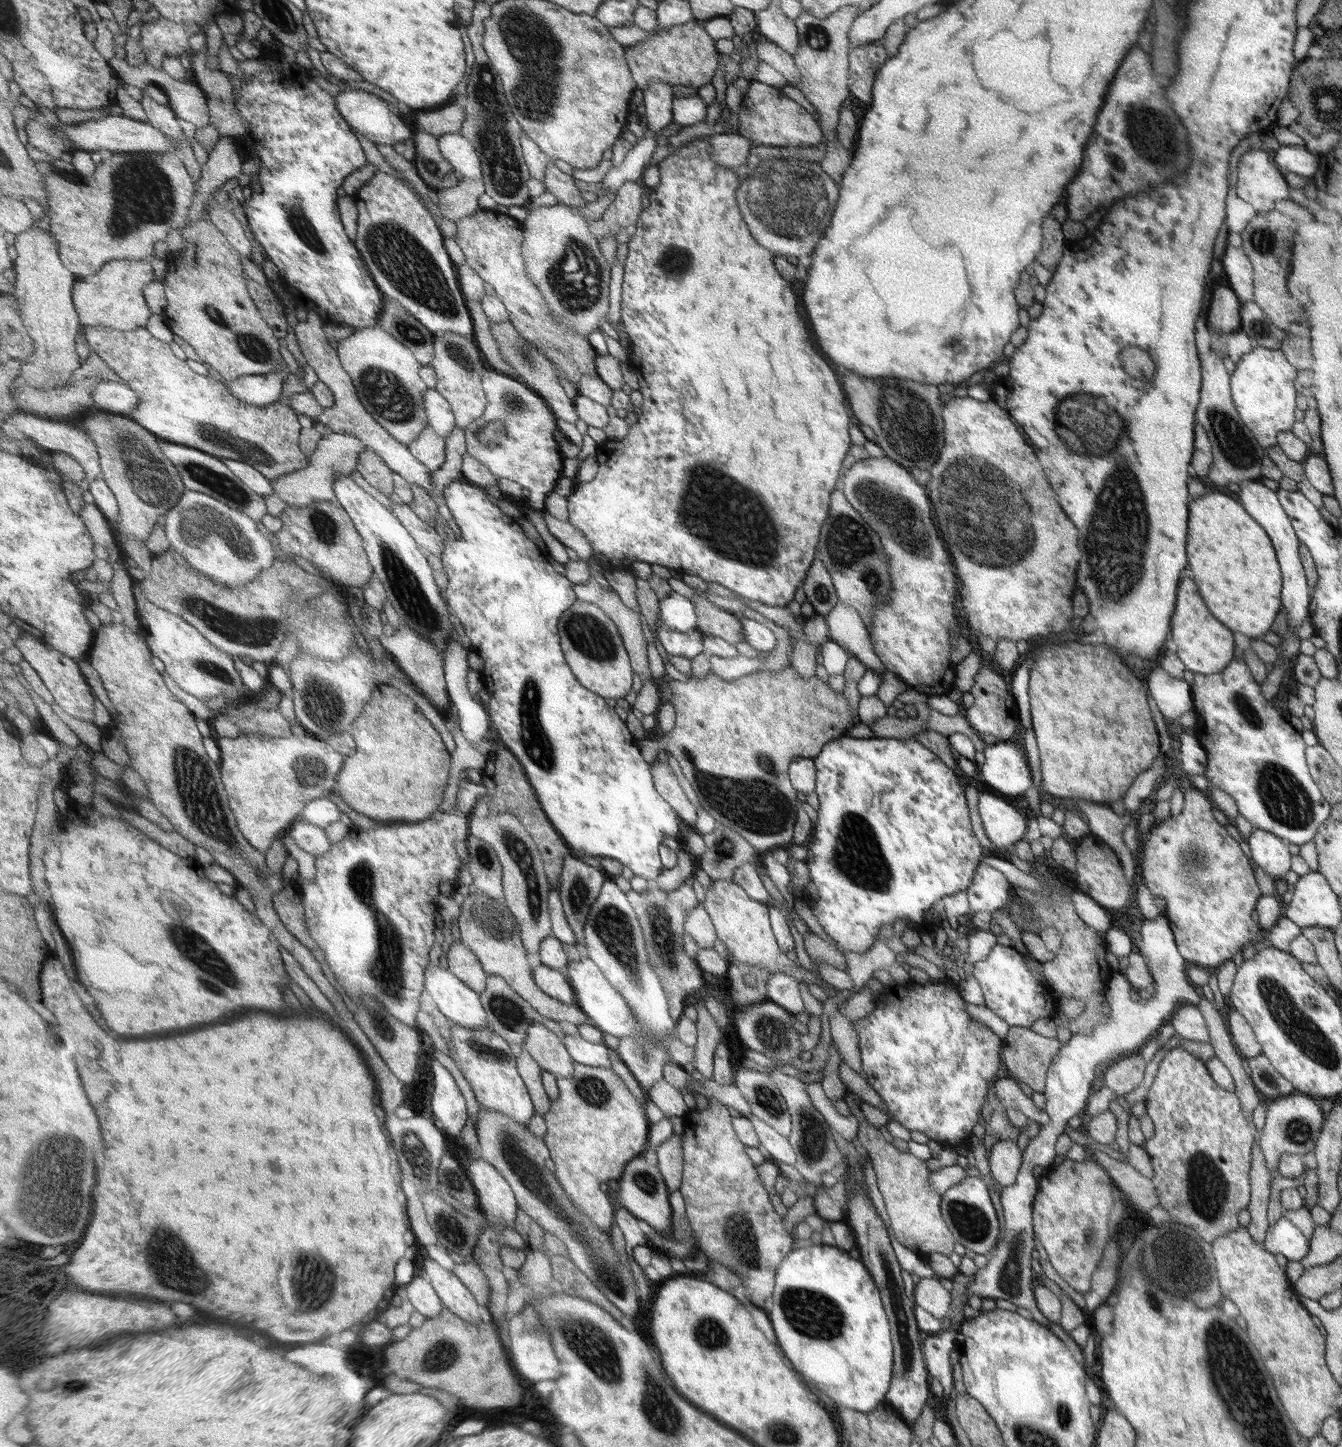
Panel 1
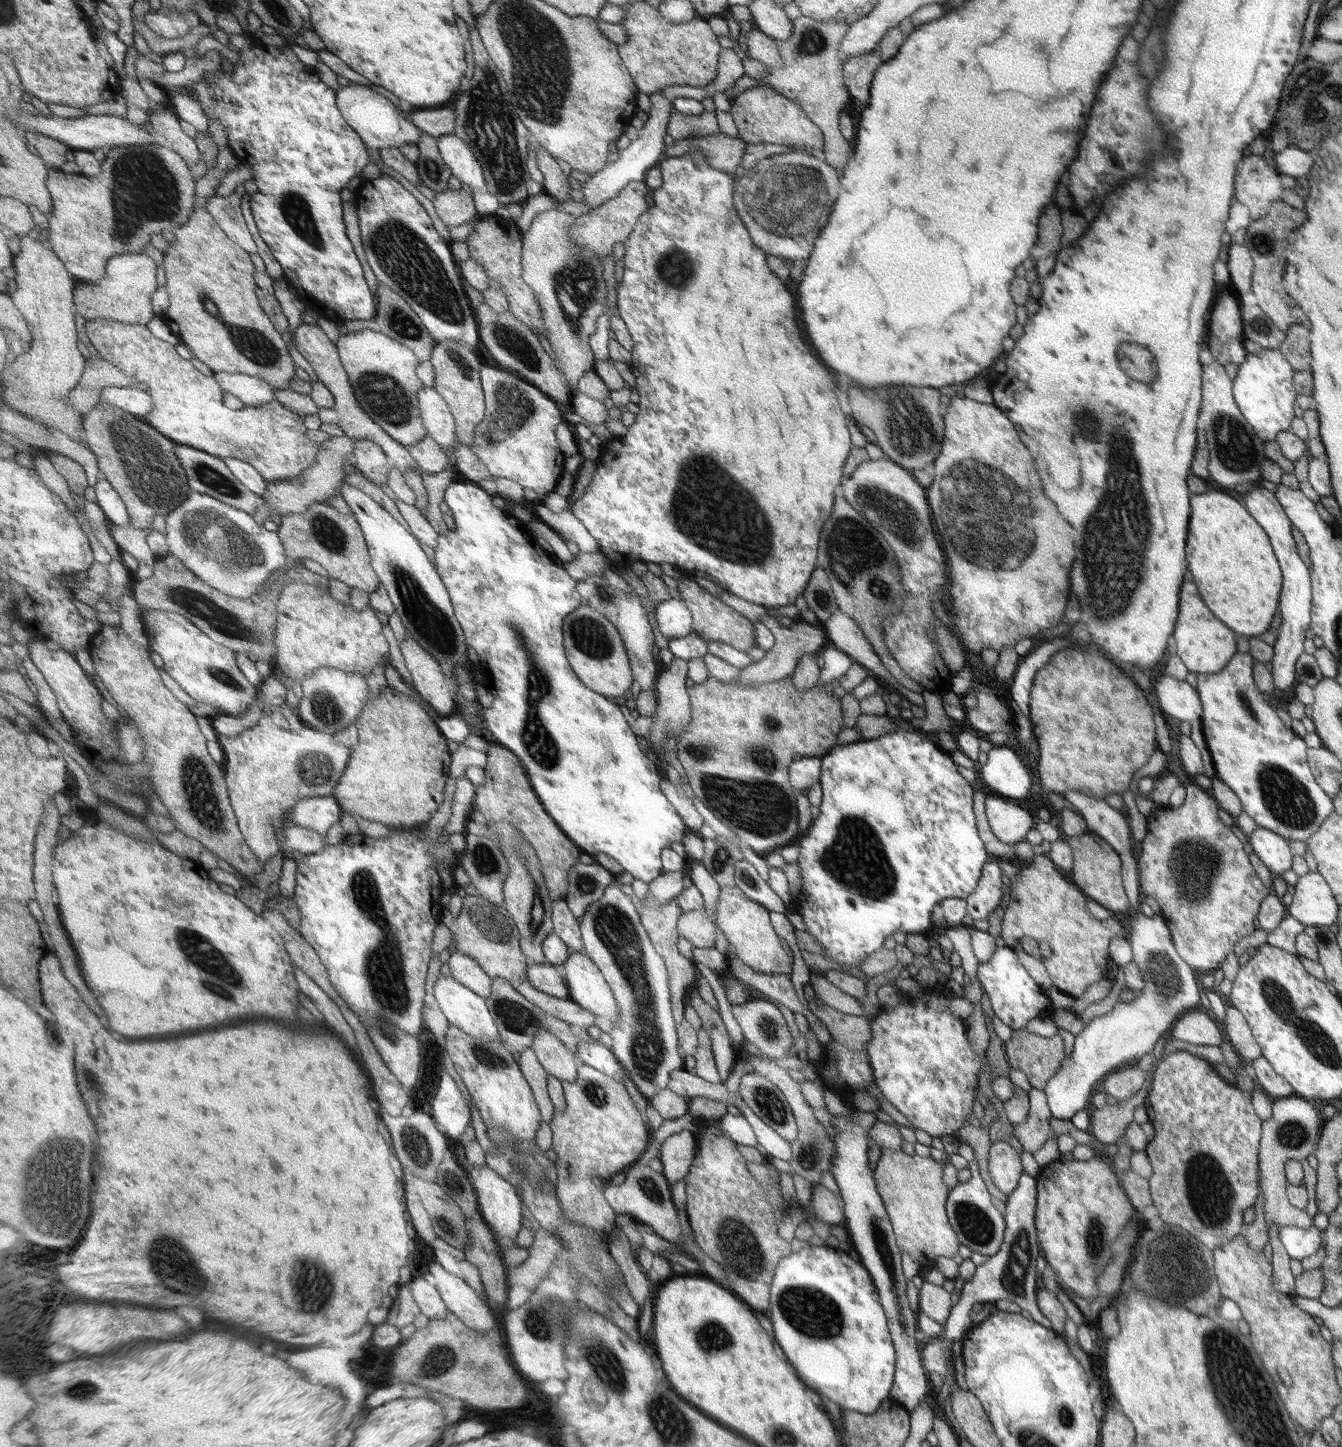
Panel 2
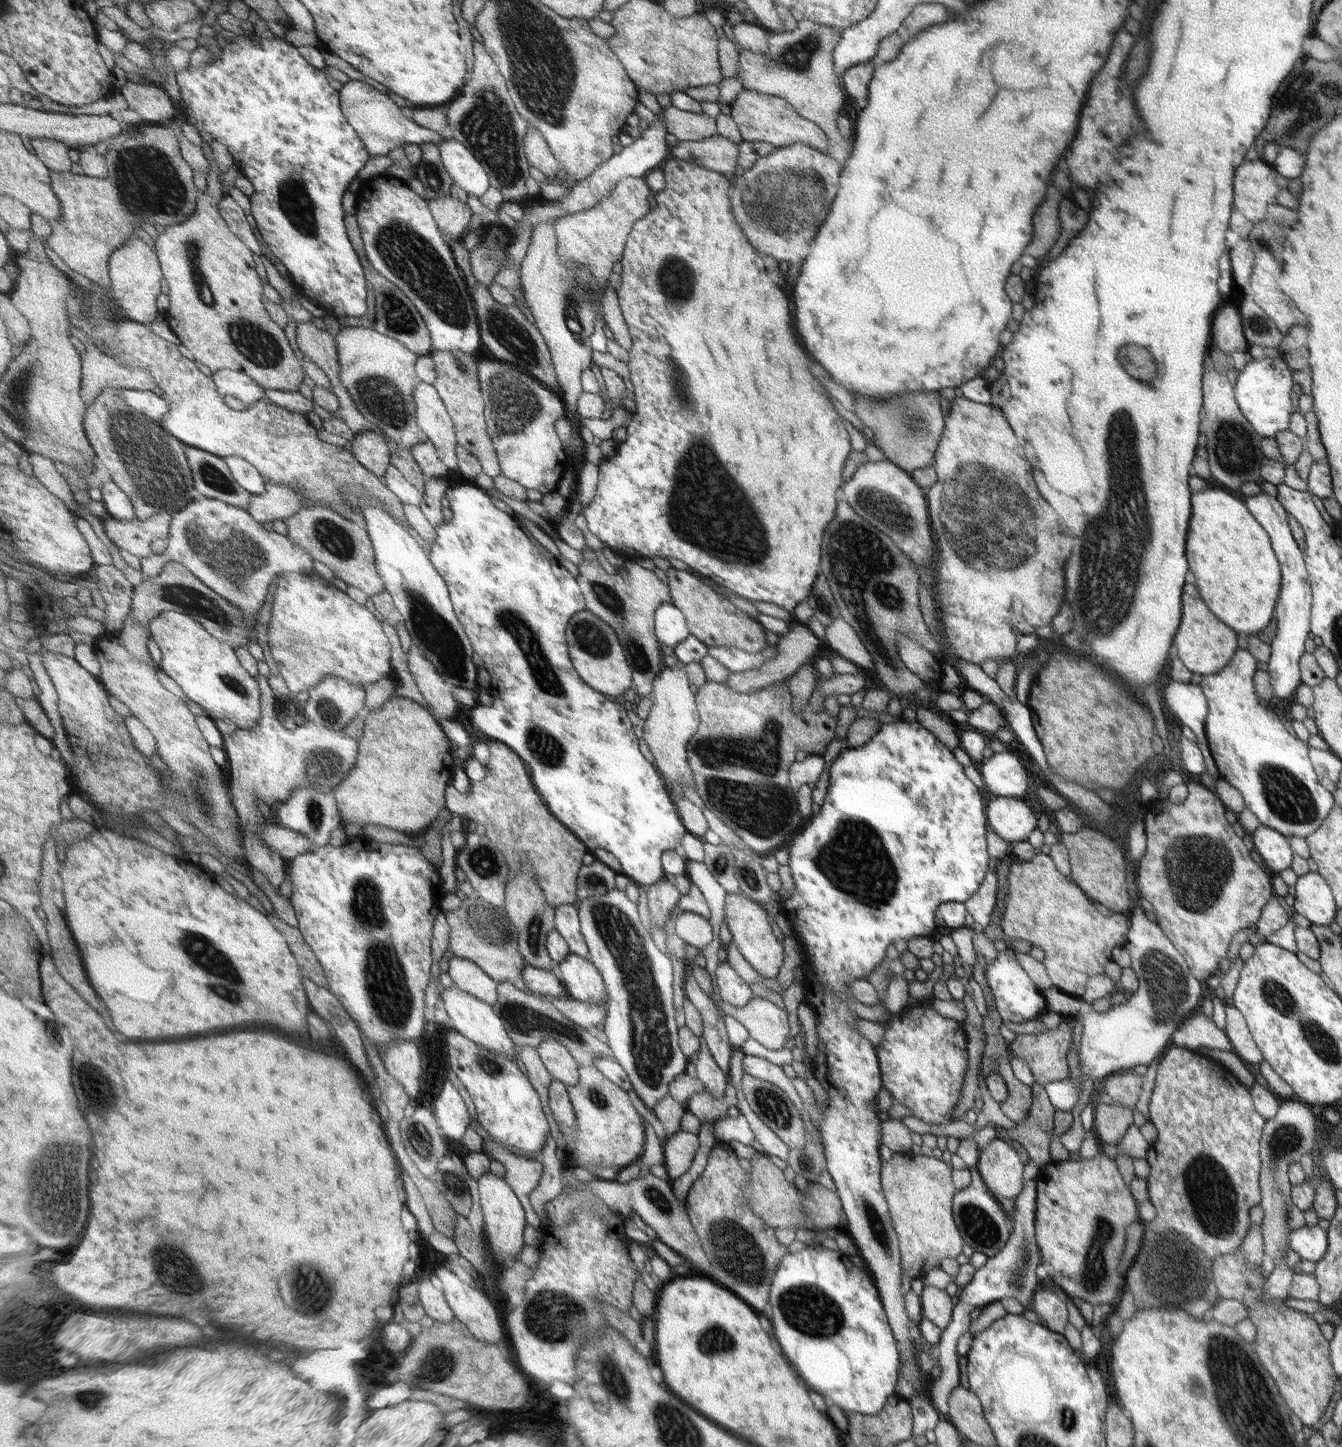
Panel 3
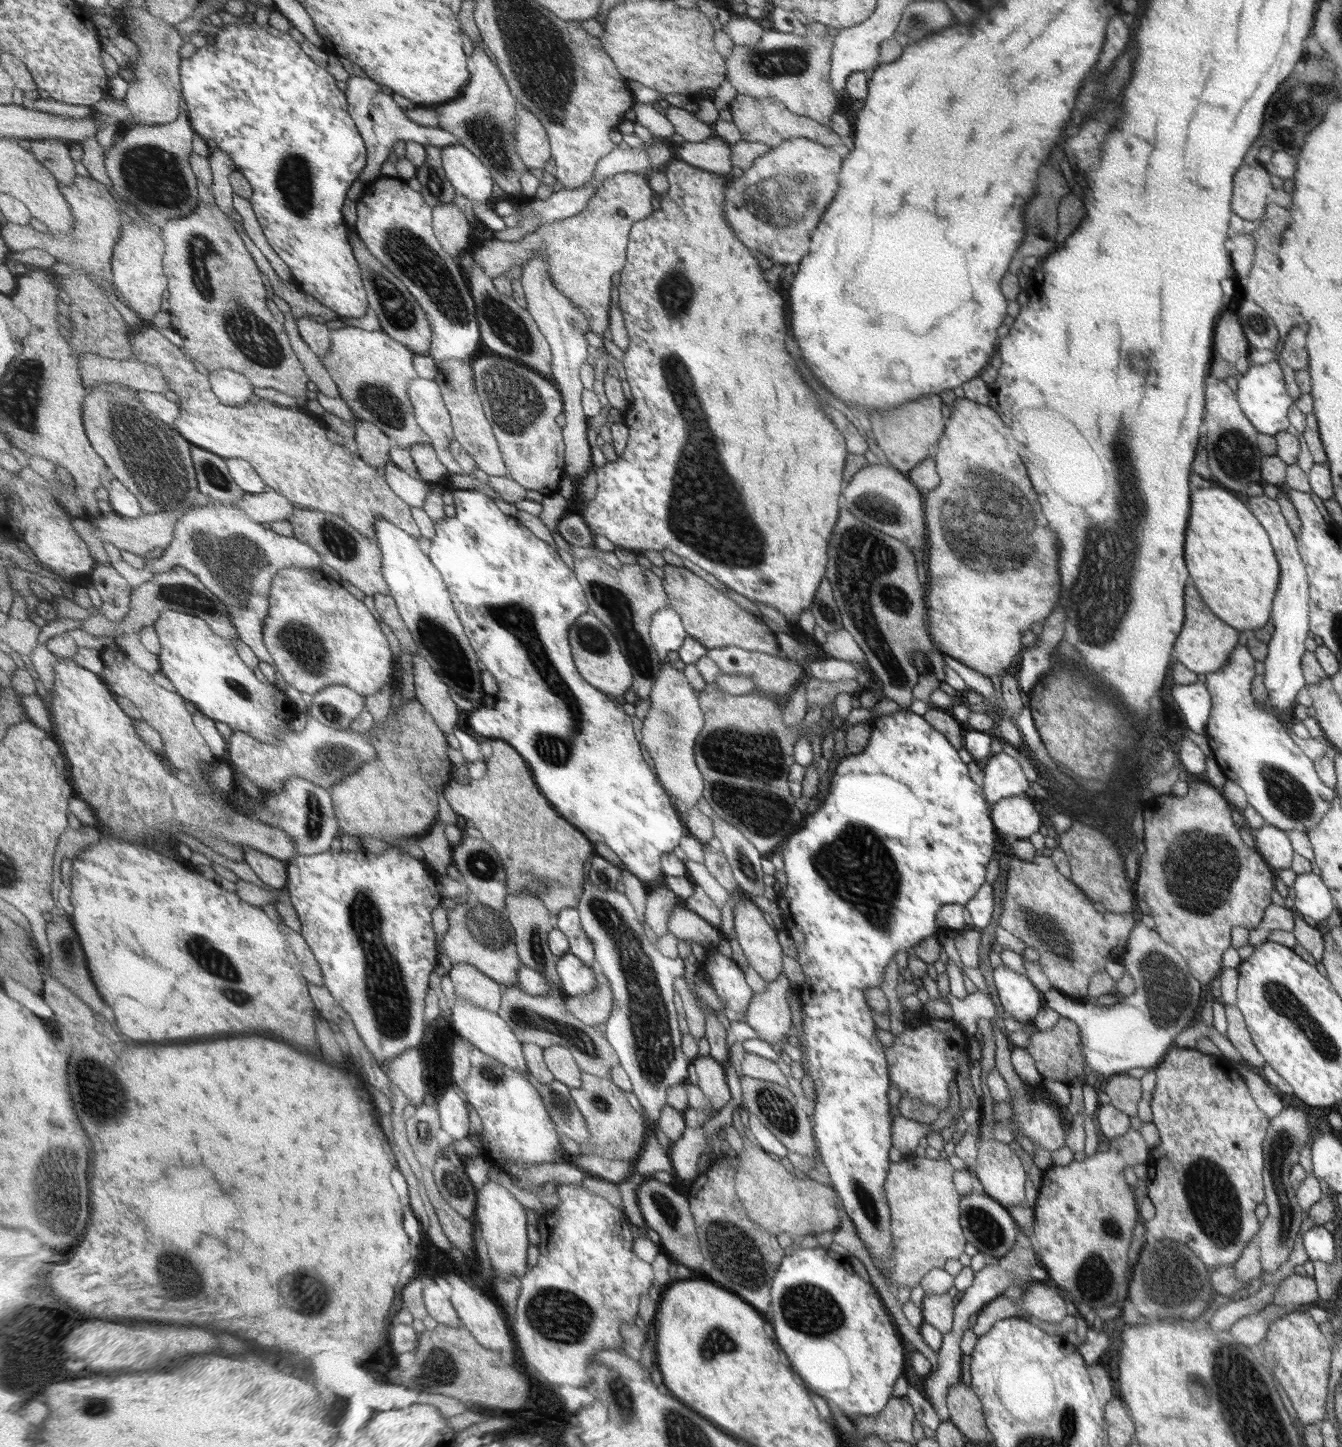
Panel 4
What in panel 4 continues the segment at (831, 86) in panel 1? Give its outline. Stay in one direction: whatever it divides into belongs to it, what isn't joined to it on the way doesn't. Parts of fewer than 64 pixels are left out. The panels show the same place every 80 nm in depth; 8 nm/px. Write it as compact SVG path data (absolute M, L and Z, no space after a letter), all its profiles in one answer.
M805 25L802 35L777 32L773 28L763 31L759 44L755 46L735 45L732 55L727 58L727 80L738 93L752 96L753 98L774 98L780 100L792 114L805 116L823 126L830 126L831 117L837 112L840 97L830 85L830 54L834 43L833 33L817 35L811 33Z

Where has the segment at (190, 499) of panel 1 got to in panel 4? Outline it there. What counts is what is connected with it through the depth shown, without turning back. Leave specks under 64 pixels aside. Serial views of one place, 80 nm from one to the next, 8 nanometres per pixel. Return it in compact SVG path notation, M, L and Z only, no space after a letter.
M217 501L200 507L189 509L175 525L175 538L166 548L163 556L156 559L145 560L145 566L149 567L154 574L169 572L174 566L183 566L190 570L201 582L212 590L221 602L227 606L235 626L240 632L240 639L248 644L253 652L259 657L259 661L275 666L274 658L264 641L263 622L270 612L270 592L272 591L275 575L284 568L315 568L324 562L322 555L305 542L297 540L294 536L277 534L273 529L267 529L260 522L251 518L244 510Z

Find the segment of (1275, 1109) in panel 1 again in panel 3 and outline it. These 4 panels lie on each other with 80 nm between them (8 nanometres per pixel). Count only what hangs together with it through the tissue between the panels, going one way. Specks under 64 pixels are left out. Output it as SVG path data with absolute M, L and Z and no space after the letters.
M1282 1100L1273 1118L1263 1123L1262 1133L1258 1142L1260 1169L1258 1172L1258 1187L1260 1188L1260 1207L1262 1219L1259 1224L1264 1242L1264 1254L1274 1260L1281 1251L1288 1249L1286 1236L1290 1230L1305 1227L1303 1211L1299 1210L1290 1197L1290 1182L1288 1181L1288 1166L1297 1163L1307 1152L1316 1150L1315 1117L1309 1105L1302 1101Z

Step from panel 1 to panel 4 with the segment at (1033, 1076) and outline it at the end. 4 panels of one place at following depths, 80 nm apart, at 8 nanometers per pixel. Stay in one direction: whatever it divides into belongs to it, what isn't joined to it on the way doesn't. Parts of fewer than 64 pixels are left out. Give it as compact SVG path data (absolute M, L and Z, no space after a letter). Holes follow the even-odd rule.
M1058 1018L1053 1028L1044 1031L1036 1031L1028 1035L1028 1046L1024 1049L1030 1053L1037 1073L1039 1073L1040 1083L1045 1080L1054 1080L1056 1084L1067 1084L1071 1080L1079 1077L1085 1082L1086 1075L1083 1068L1089 1068L1084 1062L1084 1056L1077 1045L1079 1044L1078 1026L1065 1018ZM1083 1063L1085 1066L1083 1066Z

